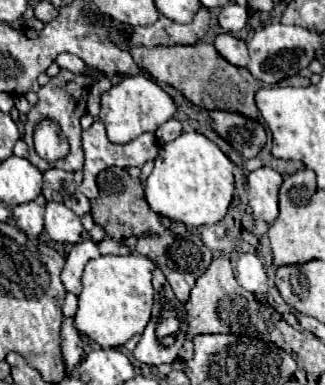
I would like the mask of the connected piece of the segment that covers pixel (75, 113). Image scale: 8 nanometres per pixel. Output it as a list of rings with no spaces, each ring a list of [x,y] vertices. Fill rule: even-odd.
[[[88,68],[84,74],[74,74],[74,72],[70,72],[70,70],[60,70],[58,76],[50,78],[50,82],[38,90],[38,98],[40,98],[40,100],[38,100],[38,104],[28,112],[28,120],[26,120],[26,128],[24,128],[24,142],[28,144],[28,160],[30,160],[40,172],[46,172],[48,168],[62,168],[62,170],[66,170],[66,172],[78,172],[78,170],[82,170],[82,166],[84,166],[84,150],[80,148],[80,132],[82,132],[82,128],[80,128],[80,118],[86,114],[88,90],[90,90],[92,84],[98,82],[102,76],[104,76],[104,74],[102,74],[100,70],[96,70],[96,68]],[[42,118],[52,118],[52,120],[56,120],[56,122],[62,126],[66,138],[70,140],[70,154],[68,154],[66,158],[58,160],[58,162],[52,162],[52,164],[46,162],[46,160],[42,160],[40,156],[36,156],[34,146],[32,146],[34,126],[36,126],[36,122],[40,122]]]

